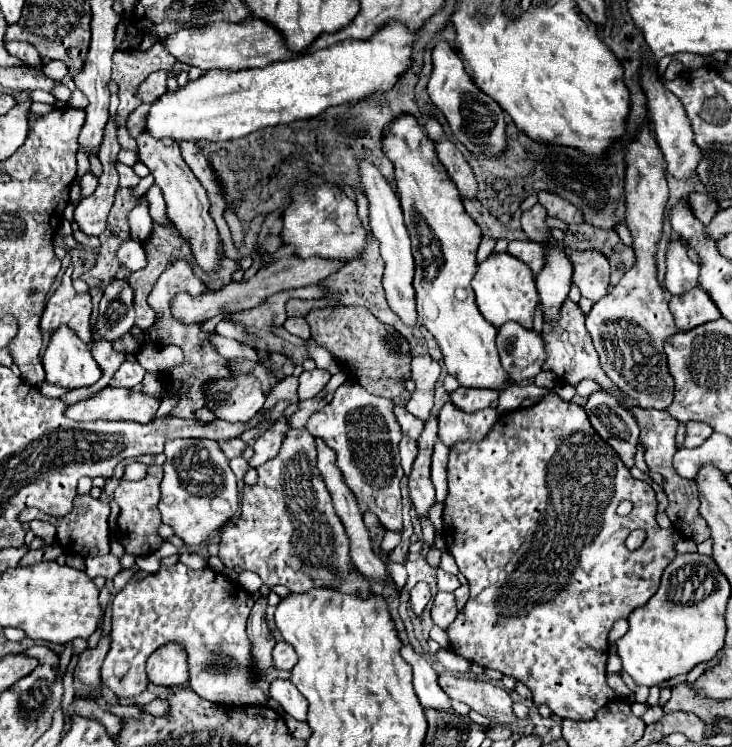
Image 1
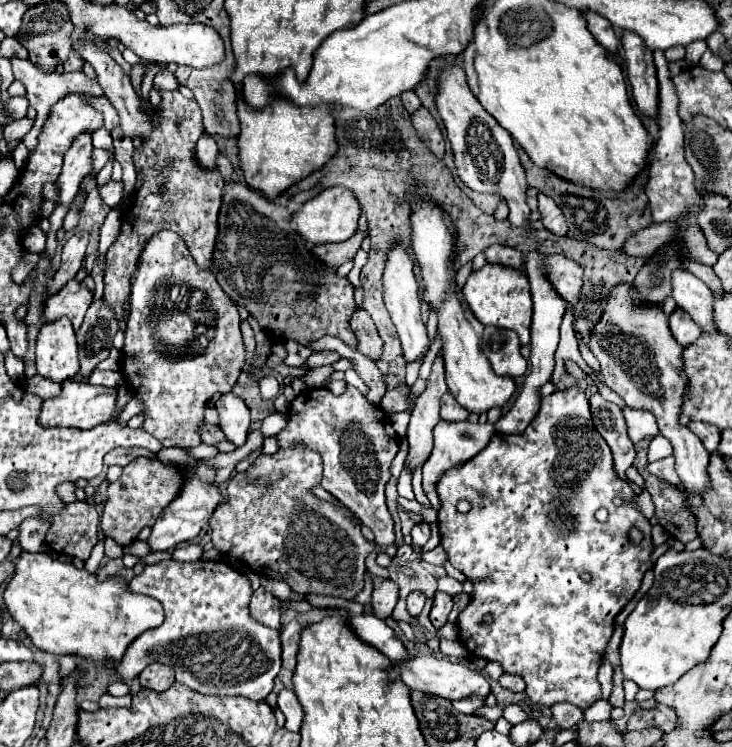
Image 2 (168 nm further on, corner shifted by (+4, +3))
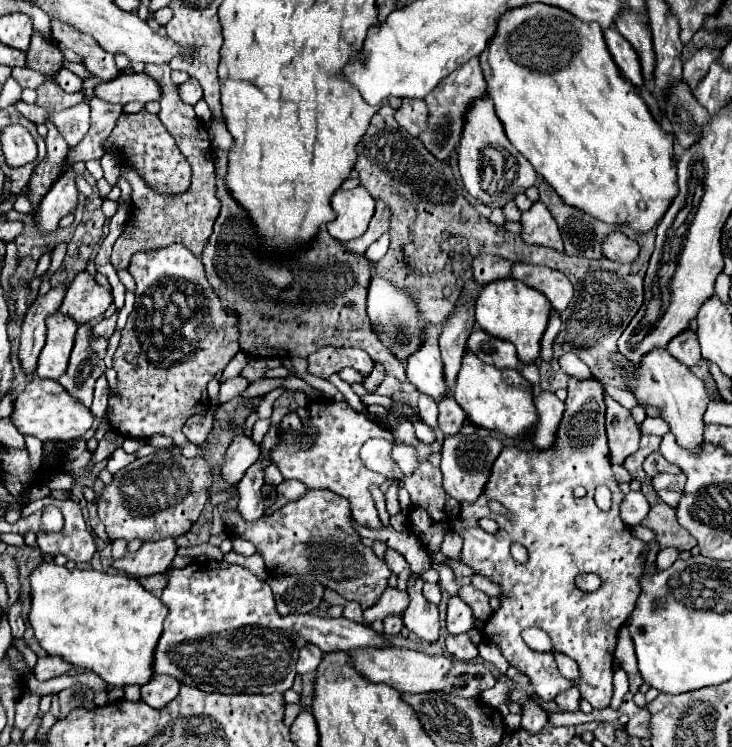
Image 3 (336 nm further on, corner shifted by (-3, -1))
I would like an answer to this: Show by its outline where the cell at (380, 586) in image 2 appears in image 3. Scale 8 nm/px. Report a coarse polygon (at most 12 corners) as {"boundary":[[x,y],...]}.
{"boundary":[[387,616],[385,636],[395,636],[403,630],[399,616]]}

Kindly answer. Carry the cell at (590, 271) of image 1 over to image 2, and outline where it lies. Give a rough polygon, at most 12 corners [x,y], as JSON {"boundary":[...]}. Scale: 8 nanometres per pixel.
{"boundary":[[548,256],[546,274],[568,304],[580,300],[582,266]]}

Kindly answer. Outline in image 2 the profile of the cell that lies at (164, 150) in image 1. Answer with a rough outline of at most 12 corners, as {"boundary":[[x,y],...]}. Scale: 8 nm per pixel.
{"boundary":[[92,44],[72,46],[94,66],[98,84],[118,110],[122,132],[144,140],[154,132],[130,78]]}

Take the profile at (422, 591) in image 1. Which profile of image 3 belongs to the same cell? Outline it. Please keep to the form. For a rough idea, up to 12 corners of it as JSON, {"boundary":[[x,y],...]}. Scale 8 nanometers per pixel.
{"boundary":[[411,574],[411,604],[403,616],[409,632],[439,640],[439,610],[421,594],[423,580]]}

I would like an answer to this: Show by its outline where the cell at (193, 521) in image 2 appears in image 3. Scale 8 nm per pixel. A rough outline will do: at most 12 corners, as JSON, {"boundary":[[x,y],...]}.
{"boundary":[[175,540],[143,546],[111,568],[133,578],[161,574],[175,558]]}

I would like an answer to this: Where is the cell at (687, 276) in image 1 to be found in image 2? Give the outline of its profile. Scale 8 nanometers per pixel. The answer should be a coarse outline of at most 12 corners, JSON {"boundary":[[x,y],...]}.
{"boundary":[[686,268],[672,272],[672,298],[700,324],[712,320],[710,288]]}

